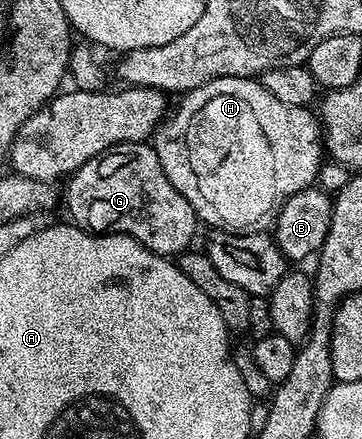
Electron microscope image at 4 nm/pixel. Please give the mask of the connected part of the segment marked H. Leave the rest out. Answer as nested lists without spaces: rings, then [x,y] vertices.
[[[223,77],[222,79],[212,79],[210,83],[205,83],[184,96],[181,108],[177,112],[170,114],[162,122],[161,126],[153,132],[151,136],[151,146],[159,157],[163,165],[163,173],[167,173],[167,181],[187,197],[187,201],[197,212],[198,220],[202,224],[210,223],[210,228],[218,231],[235,231],[238,233],[261,233],[274,226],[277,215],[281,211],[281,206],[285,204],[295,193],[299,193],[303,188],[310,186],[318,178],[318,172],[321,170],[323,158],[323,128],[316,114],[312,115],[309,107],[292,107],[283,105],[256,78],[250,77]]]

